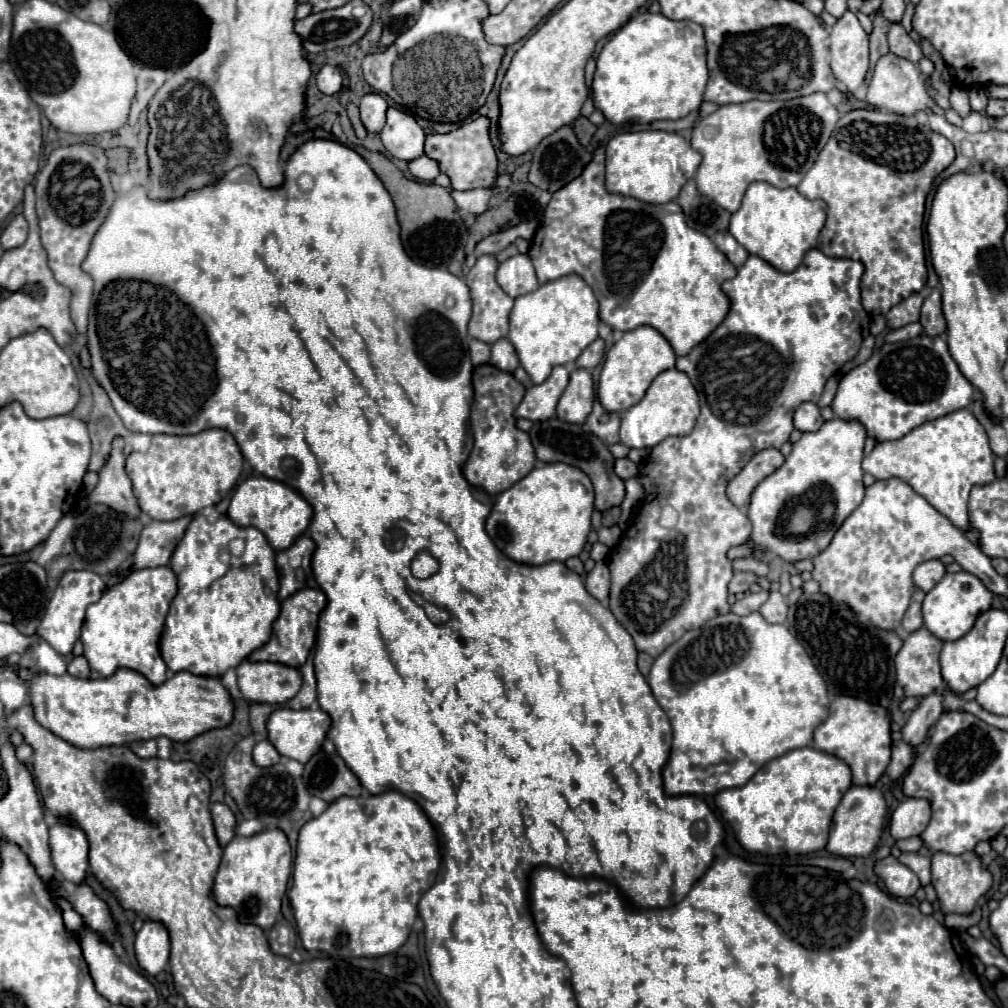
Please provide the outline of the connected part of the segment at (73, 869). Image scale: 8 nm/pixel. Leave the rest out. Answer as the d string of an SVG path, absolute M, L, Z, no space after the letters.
M58 821L50 829L50 849L52 863L60 879L82 885L88 871L88 841L86 835L66 821Z

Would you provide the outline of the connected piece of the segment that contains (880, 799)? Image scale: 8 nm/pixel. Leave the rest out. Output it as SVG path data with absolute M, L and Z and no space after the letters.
M874 785L850 787L834 813L826 849L832 855L840 855L840 857L868 857L880 843L884 815L886 815L886 801L878 787L874 787Z

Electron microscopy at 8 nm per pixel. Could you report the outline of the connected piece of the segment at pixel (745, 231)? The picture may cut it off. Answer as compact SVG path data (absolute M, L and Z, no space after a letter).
M754 181L742 199L742 207L732 213L730 219L730 233L732 237L752 255L762 257L764 261L772 263L776 269L790 273L794 271L804 253L816 247L820 229L826 221L826 203L820 199L806 199L798 193L796 187L778 189L766 181Z

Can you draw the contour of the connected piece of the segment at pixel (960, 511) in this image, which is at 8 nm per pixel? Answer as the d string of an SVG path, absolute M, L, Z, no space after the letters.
M958 409L934 421L912 429L908 435L896 441L878 443L870 455L864 457L862 469L876 479L900 477L922 495L934 509L952 521L974 545L980 545L980 533L970 527L968 495L976 485L988 485L994 475L994 453L988 447L984 427L976 421L970 409Z

